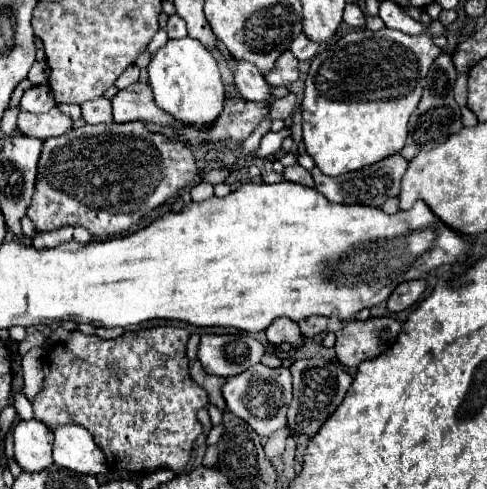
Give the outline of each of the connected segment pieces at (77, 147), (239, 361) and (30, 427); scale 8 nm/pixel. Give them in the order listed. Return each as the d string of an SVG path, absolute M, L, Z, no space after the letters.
M110 122L110 124L84 124L78 130L70 130L62 136L48 138L40 156L40 174L36 184L34 200L28 208L28 218L40 232L48 232L62 226L82 224L92 232L96 240L124 234L138 226L142 216L164 204L170 196L194 182L196 158L190 148L178 140L166 138L164 134L150 132L144 122Z
M204 334L198 346L198 360L214 376L236 376L258 364L264 346L248 334Z
M20 420L14 428L14 458L26 472L48 468L52 460L54 432L40 420Z

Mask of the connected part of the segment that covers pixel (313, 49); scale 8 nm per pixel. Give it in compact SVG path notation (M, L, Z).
M300 34L298 38L294 38L294 42L290 46L290 52L298 60L312 60L318 54L318 50L320 50L320 46L316 42L308 40L304 34Z

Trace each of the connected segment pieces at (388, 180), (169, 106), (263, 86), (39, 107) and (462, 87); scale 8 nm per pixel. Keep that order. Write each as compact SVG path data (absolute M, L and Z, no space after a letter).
M394 154L394 156L388 156L386 160L380 160L378 164L372 164L372 166L366 166L358 172L348 172L348 174L342 174L338 178L330 178L326 174L322 174L316 166L312 168L312 178L316 182L316 190L322 192L330 202L336 202L336 204L366 204L366 206L382 206L390 196L398 196L400 192L400 180L404 176L408 168L408 162L400 156L400 154Z
M188 36L180 40L168 40L168 44L154 54L148 66L148 74L150 74L150 86L154 90L156 104L164 112L174 116L178 122L188 124L178 128L176 132L184 136L192 146L206 144L200 132L214 124L214 120L224 110L224 100L226 100L220 70L212 52L206 50L198 40Z
M236 62L236 88L240 90L240 94L250 100L250 102L266 102L272 96L272 88L266 84L262 72L258 68L254 68L254 64L244 64L244 62Z
M34 86L28 92L24 92L20 110L26 112L48 112L50 108L56 106L56 100L50 92L50 86Z
M460 74L454 86L454 98L460 106L466 106L466 94L468 94L468 80L466 80L466 74Z

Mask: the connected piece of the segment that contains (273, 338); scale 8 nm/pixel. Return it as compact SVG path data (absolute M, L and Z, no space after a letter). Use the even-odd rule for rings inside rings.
M286 316L274 320L274 324L270 324L270 328L266 328L266 338L274 346L284 344L284 342L292 344L294 348L304 346L304 334L300 332L300 326Z

